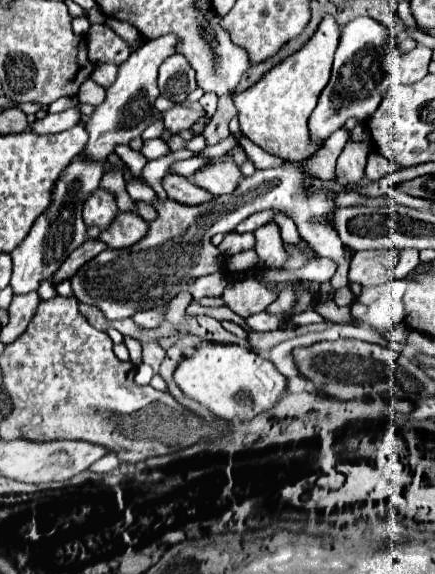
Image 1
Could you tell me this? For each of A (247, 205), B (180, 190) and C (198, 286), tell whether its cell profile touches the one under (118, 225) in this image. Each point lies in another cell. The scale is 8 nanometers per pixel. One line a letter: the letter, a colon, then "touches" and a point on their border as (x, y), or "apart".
A: touches (131, 244)
B: apart
C: apart

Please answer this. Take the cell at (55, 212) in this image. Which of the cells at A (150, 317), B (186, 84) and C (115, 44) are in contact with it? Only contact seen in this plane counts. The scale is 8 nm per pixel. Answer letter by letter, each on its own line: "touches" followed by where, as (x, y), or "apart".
A: apart
B: touches (157, 73)
C: touches (126, 59)

